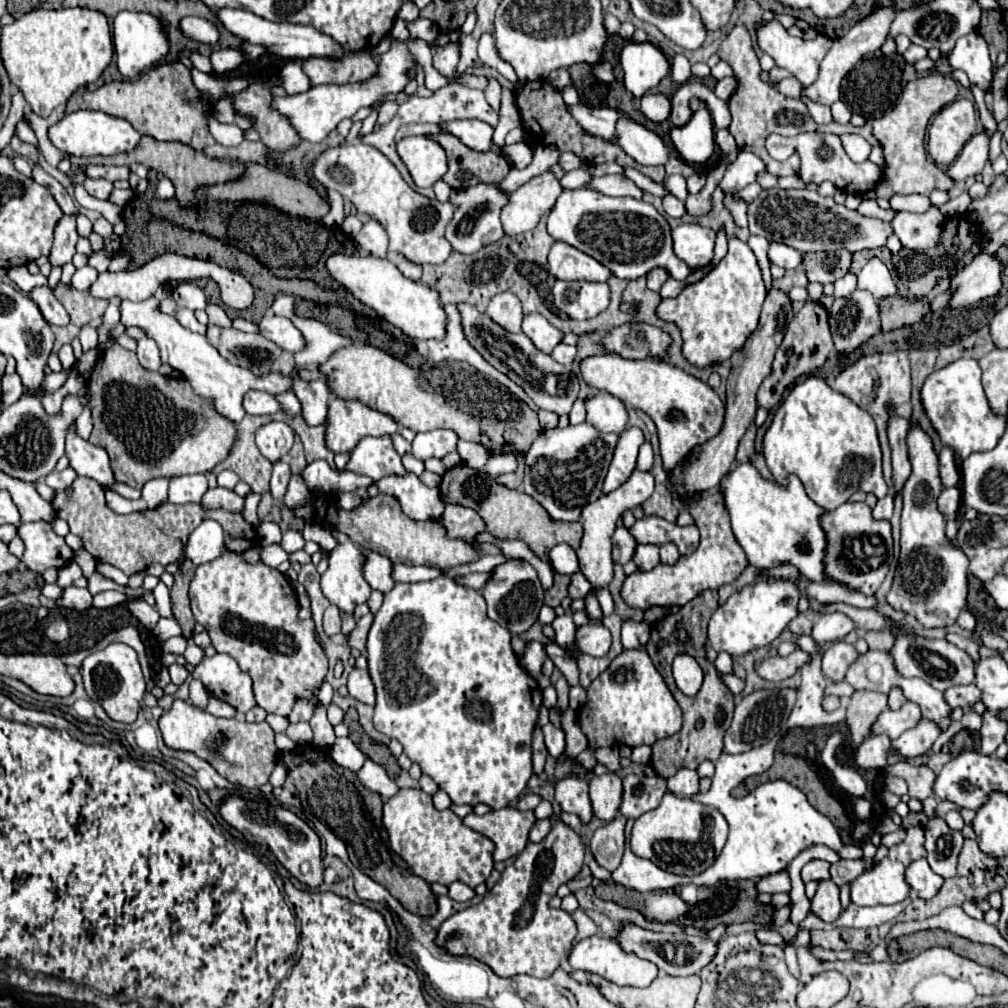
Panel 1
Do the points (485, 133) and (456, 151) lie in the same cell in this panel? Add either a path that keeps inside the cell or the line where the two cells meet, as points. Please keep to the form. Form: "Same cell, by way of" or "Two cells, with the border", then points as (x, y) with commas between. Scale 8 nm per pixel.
Two cells, with the border (441, 131), (450, 133), (451, 135), (458, 137), (467, 147), (469, 147), (469, 149), (473, 149), (473, 151), (487, 152), (494, 148)

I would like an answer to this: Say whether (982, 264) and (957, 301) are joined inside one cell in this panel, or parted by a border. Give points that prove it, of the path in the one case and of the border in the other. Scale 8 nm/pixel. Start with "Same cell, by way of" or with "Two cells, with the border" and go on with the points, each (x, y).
Same cell, by way of (973, 281)

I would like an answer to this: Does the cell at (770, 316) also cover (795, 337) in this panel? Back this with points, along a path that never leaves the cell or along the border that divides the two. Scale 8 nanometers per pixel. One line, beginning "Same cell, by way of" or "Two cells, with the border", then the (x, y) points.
Two cells, with the border (758, 407), (756, 394), (761, 383), (771, 374), (775, 353), (783, 342), (794, 314)

